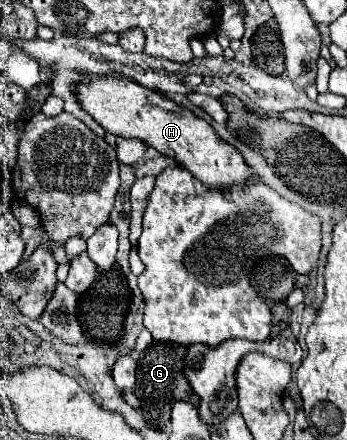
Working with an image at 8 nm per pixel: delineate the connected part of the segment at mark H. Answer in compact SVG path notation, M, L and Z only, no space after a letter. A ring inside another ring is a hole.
M119 73L89 75L89 83L77 83L77 99L81 107L109 133L141 139L145 145L155 147L159 153L173 157L181 167L191 171L205 187L229 187L231 183L243 183L247 179L257 179L253 169L245 165L241 153L229 143L221 141L215 129L195 117L189 109L179 107L163 93L151 91L133 79L127 79Z

